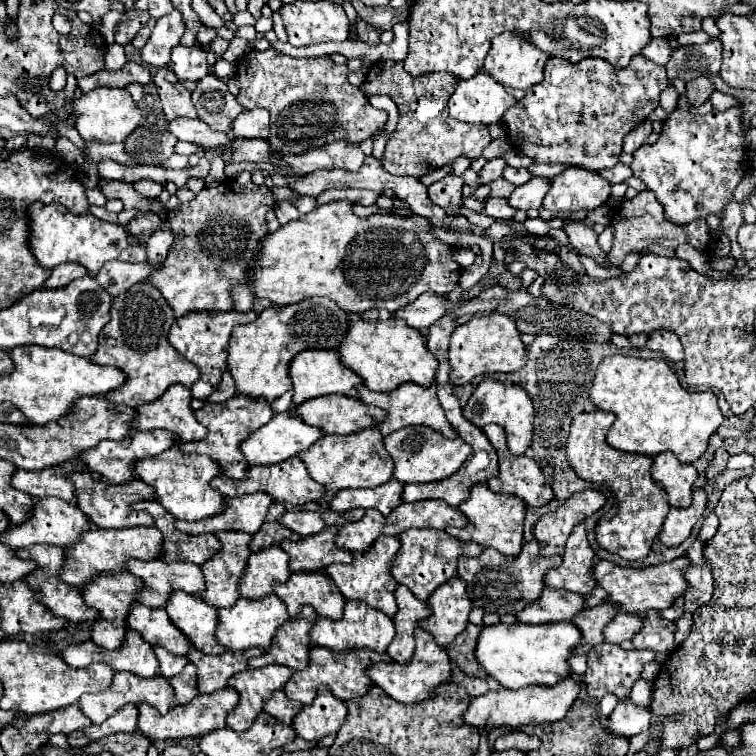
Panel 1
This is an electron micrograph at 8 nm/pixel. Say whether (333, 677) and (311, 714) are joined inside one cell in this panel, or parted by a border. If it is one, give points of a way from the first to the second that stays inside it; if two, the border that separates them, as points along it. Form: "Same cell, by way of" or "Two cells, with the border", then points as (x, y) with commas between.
Two cells, with the border (304, 705), (313, 702), (319, 686), (322, 685), (328, 686), (329, 690), (339, 700), (345, 702)

